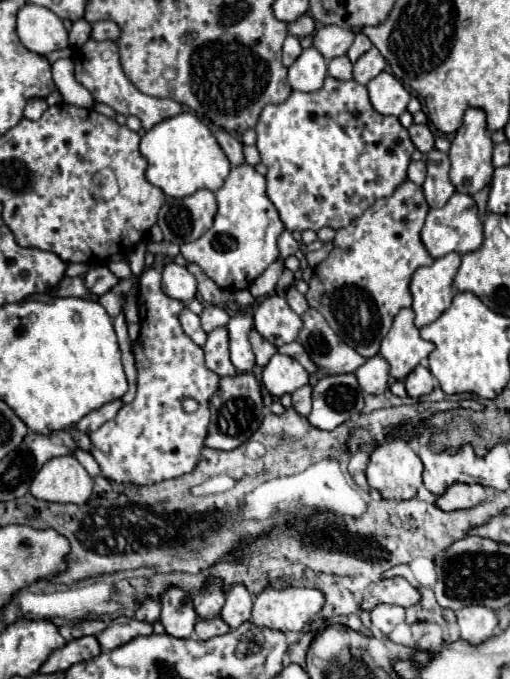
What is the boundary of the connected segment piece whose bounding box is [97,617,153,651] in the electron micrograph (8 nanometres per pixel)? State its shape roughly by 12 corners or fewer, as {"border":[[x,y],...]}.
{"border":[[117,617],[97,635],[111,651],[139,635],[151,635],[151,623]]}

